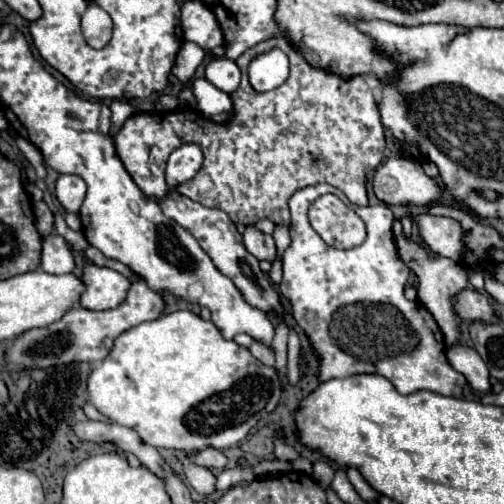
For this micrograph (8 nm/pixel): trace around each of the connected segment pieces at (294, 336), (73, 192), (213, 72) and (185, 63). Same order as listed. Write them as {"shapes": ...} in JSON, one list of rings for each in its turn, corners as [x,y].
{"shapes":[[[[290,329],[287,344],[287,369],[288,380],[292,385],[296,385],[300,380],[300,341],[298,334]]],[[[60,176],[56,182],[56,198],[66,208],[66,212],[78,212],[86,198],[86,184],[80,176]]],[[[226,56],[214,58],[206,66],[206,78],[224,92],[234,92],[240,84],[240,70],[234,60],[228,60]]],[[[186,40],[186,42],[182,44],[178,56],[176,56],[176,64],[174,64],[174,68],[172,68],[172,74],[174,74],[180,82],[186,84],[186,82],[194,76],[196,68],[200,66],[200,62],[203,61],[204,57],[205,52],[202,48]]]]}

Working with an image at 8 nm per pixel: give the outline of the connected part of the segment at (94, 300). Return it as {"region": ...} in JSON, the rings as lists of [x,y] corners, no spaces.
{"region":[[[90,264],[84,268],[82,280],[86,284],[86,290],[80,298],[80,304],[88,310],[118,308],[128,296],[130,280],[110,268]]]}

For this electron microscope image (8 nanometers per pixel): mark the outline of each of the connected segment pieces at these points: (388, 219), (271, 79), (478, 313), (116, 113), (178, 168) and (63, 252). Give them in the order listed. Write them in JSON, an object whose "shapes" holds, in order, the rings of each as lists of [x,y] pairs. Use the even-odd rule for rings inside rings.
{"shapes":[[[[316,184],[298,190],[290,198],[290,214],[292,214],[292,226],[290,226],[290,236],[292,244],[290,248],[282,254],[282,268],[284,268],[284,278],[280,282],[280,292],[284,298],[290,300],[294,320],[298,326],[304,330],[308,336],[316,356],[318,356],[318,380],[326,382],[330,378],[346,378],[354,374],[382,374],[388,378],[400,394],[412,394],[418,390],[432,390],[444,396],[454,396],[462,398],[462,388],[466,384],[464,376],[456,372],[446,358],[446,344],[444,336],[440,334],[438,342],[438,324],[434,316],[420,304],[420,302],[410,302],[404,298],[404,286],[410,276],[410,270],[398,262],[398,254],[394,250],[394,236],[392,236],[392,222],[394,214],[390,206],[378,204],[378,206],[356,206],[352,204],[344,192],[330,184]],[[332,192],[336,194],[346,206],[350,206],[360,218],[364,220],[368,236],[359,246],[349,250],[338,250],[328,246],[310,226],[306,210],[308,206],[320,196]]],[[[272,48],[252,58],[252,62],[248,64],[248,78],[252,88],[256,88],[256,92],[268,92],[278,88],[288,78],[288,72],[290,62],[286,54],[280,52],[278,48]]],[[[466,288],[456,298],[456,312],[466,322],[492,320],[492,316],[496,316],[496,312],[492,312],[492,300],[474,288]]],[[[116,98],[116,100],[112,100],[110,108],[112,108],[112,122],[114,122],[112,134],[116,134],[122,128],[122,124],[126,122],[126,118],[134,114],[134,106],[128,98]]],[[[196,142],[182,144],[180,148],[176,148],[170,154],[168,168],[166,168],[168,184],[176,186],[176,184],[180,184],[184,180],[190,180],[192,174],[196,174],[200,170],[202,162],[204,162],[204,156],[202,156],[200,144],[196,144]]],[[[50,234],[44,238],[40,268],[48,274],[68,274],[74,270],[72,248],[60,234]]]]}

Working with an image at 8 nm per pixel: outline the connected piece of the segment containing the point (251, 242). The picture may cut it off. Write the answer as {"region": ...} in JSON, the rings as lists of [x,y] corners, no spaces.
{"region":[[[248,226],[242,236],[244,236],[244,246],[252,256],[268,262],[276,260],[276,244],[270,236],[258,232],[254,226]]]}

